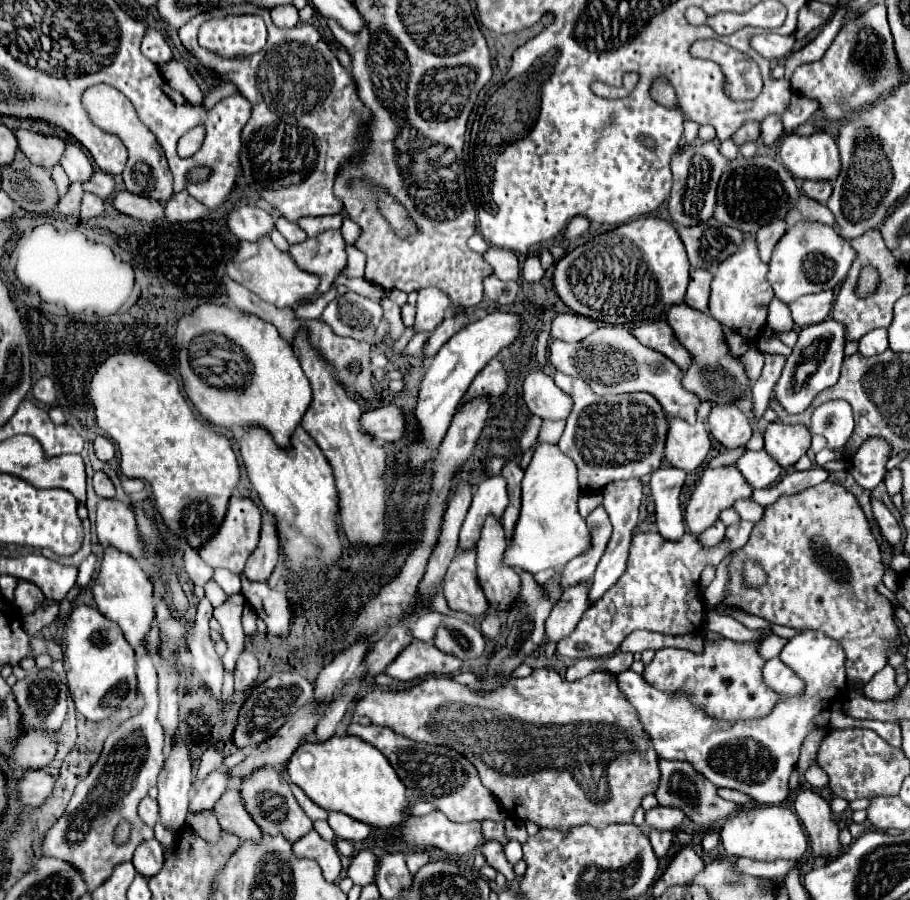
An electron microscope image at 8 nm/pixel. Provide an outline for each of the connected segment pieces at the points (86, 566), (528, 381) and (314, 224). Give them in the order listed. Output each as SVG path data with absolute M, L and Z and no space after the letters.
M89 556L81 566L79 566L79 578L77 578L77 586L85 588L87 584L91 584L91 580L95 578L95 572L97 572L97 558L95 556Z
M541 368L527 372L523 380L523 400L533 414L545 420L561 420L571 412L571 398L561 392L553 378L547 376Z
M341 214L335 216L307 216L307 218L299 218L297 224L307 232L307 236L317 236L325 230L339 230L341 228Z

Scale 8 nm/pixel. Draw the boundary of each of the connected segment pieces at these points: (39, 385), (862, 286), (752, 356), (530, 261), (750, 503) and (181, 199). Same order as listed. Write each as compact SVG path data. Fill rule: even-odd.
M39 378L33 384L33 396L37 402L51 406L55 402L55 388L53 388L53 380L51 378Z
M865 268L865 270L861 272L861 276L859 276L859 294L865 296L865 294L873 292L873 288L877 286L877 282L879 282L877 272L873 272L871 268Z
M747 350L743 356L739 356L741 364L745 366L745 374L749 376L749 380L757 380L757 376L761 374L761 368L763 368L763 360L765 356L759 352L759 350Z
M531 254L531 256L525 260L523 270L521 270L521 274L523 274L523 278L525 278L527 282L537 282L537 280L541 280L543 272L545 272L545 270L541 268L539 254Z
M751 496L745 500L737 500L737 504L733 504L733 510L743 518L743 520L753 520L759 522L763 516L763 506L759 506Z
M187 192L173 194L171 200L165 204L165 218L171 222L189 222L189 220L199 220L207 214L207 208L193 200Z

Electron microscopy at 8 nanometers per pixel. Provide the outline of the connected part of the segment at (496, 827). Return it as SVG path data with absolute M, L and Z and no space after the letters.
M483 820L483 838L497 840L501 846L507 846L507 842L509 842L509 838L505 836L505 824L493 822L493 820Z

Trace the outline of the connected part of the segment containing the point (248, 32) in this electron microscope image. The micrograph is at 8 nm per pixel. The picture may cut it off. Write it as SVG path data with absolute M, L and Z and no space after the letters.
M233 16L225 20L209 20L199 28L201 48L221 58L253 56L265 46L267 30L261 16Z

